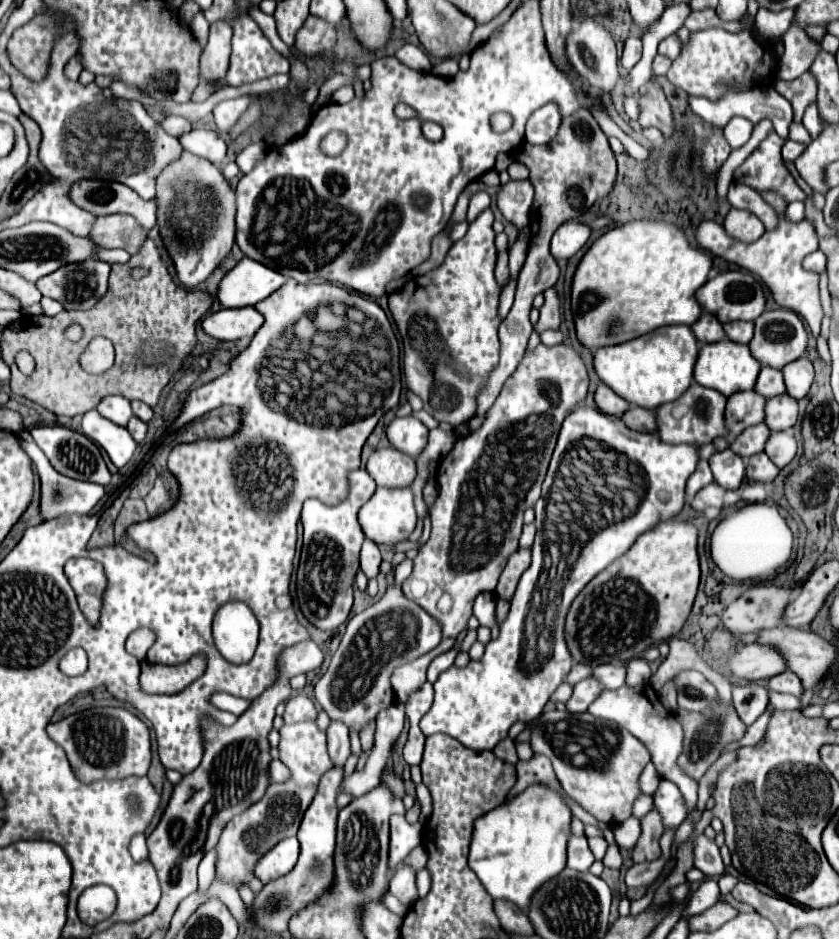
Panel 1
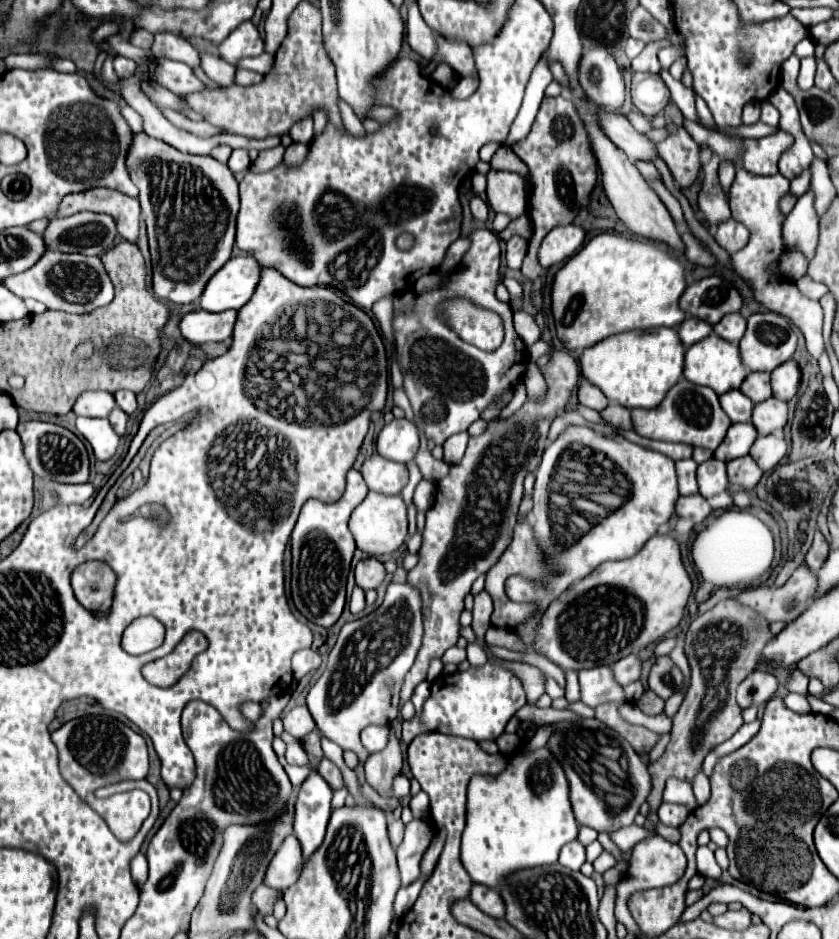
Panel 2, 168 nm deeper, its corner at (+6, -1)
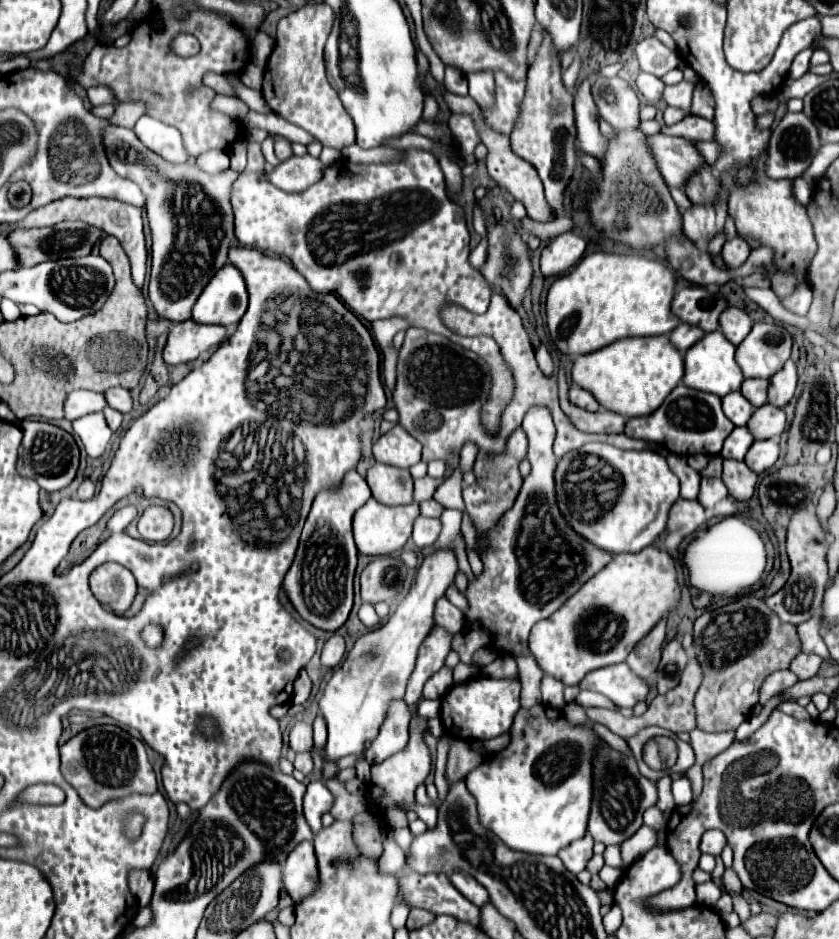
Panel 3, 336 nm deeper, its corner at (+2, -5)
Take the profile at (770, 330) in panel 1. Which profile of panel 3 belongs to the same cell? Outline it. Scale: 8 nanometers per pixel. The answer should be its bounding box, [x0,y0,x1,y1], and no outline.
[736,320,792,378]

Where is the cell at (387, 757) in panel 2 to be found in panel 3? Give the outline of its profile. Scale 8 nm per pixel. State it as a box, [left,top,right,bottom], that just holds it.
[366,700,410,764]

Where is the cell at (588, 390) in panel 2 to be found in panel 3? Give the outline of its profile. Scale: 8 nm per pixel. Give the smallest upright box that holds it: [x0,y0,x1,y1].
[570,384,600,412]

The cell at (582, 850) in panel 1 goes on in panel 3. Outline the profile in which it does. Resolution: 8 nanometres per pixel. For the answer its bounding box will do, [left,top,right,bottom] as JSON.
[558,834,594,874]

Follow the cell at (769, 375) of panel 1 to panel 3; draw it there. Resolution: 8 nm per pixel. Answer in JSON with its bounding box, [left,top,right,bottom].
[740,378,768,408]

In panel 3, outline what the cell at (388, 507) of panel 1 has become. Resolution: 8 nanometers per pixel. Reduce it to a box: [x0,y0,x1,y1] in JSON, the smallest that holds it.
[354,498,418,554]

